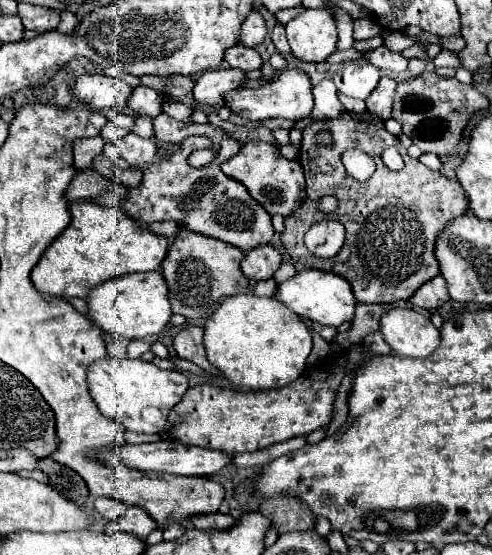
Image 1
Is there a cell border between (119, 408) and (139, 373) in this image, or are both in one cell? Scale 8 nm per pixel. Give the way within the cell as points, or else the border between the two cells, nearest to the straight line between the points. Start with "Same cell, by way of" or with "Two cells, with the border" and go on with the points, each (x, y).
Same cell, by way of (121, 408), (126, 383)

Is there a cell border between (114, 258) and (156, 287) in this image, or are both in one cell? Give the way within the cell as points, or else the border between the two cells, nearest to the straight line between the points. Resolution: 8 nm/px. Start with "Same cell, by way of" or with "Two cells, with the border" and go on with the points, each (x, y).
Two cells, with the border (86, 299), (89, 291), (95, 285), (104, 283), (109, 279), (129, 273), (146, 273), (160, 270)

